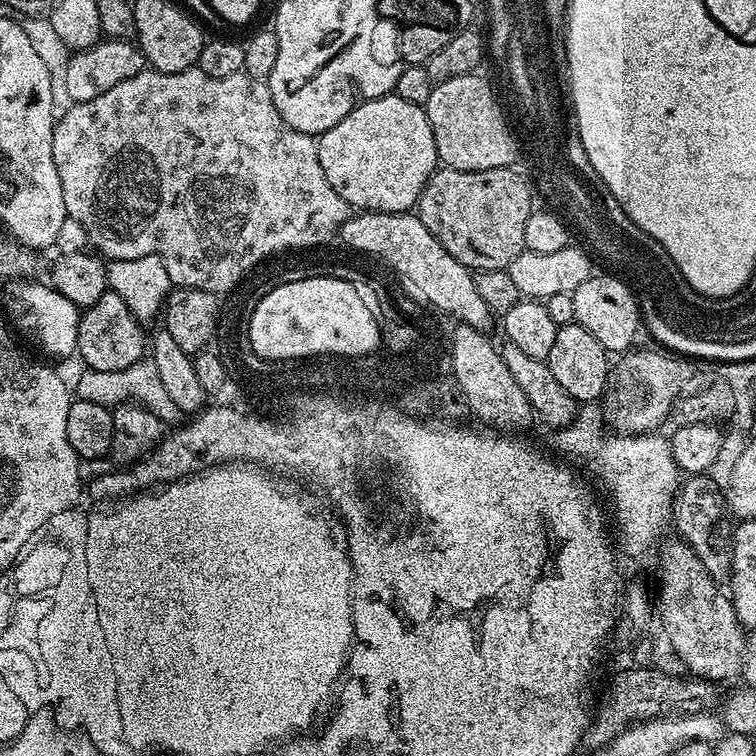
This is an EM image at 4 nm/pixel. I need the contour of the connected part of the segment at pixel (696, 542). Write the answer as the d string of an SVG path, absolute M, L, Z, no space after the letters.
M692 474L681 483L672 499L672 521L674 528L680 531L679 539L687 543L694 554L703 556L704 563L712 569L713 575L721 577L727 575L733 529L729 527L718 531L724 524L724 512L726 516L726 492L710 477L708 474Z

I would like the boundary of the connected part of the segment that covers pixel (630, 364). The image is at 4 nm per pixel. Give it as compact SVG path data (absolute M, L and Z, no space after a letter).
M653 349L629 351L621 355L609 371L602 405L609 422L616 427L613 429L619 433L645 435L661 429L658 427L667 420L670 410L675 409L679 400L703 387L697 363L687 357Z

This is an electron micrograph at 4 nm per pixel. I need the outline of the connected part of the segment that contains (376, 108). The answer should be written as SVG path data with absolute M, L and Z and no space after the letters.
M395 94L357 104L338 126L320 133L316 149L326 182L353 209L365 212L415 209L426 182L438 167L427 111L414 102L402 102Z

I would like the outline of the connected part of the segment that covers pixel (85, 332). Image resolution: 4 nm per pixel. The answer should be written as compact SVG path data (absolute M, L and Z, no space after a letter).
M105 290L98 302L81 311L76 343L79 359L84 359L89 368L104 371L124 370L138 363L146 356L144 332L140 328L143 328L141 321L128 309L126 302L122 302L116 292Z

